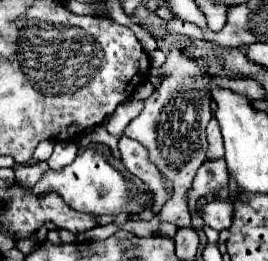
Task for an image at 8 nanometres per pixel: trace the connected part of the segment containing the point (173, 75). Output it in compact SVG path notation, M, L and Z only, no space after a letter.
M171 48L167 54L167 60L163 64L167 78L161 82L161 86L145 100L145 108L143 112L125 128L123 136L133 138L137 142L141 142L147 152L149 152L149 160L173 182L175 190L173 196L165 202L159 220L163 222L173 222L179 228L183 226L191 226L191 214L187 208L187 192L191 188L191 182L195 178L195 172L199 170L199 166L205 162L205 152L207 152L207 136L205 136L205 126L211 118L211 78L205 70L199 68L199 64L191 58L185 56L183 48Z

